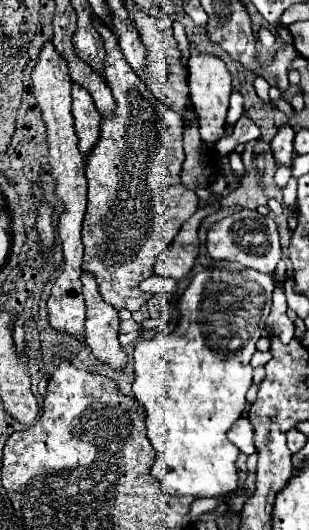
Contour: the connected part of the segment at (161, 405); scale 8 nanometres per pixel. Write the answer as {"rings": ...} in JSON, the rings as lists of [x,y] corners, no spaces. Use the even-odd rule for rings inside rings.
{"rings":[[[207,267],[191,279],[189,287],[177,301],[179,323],[173,333],[155,335],[151,339],[139,339],[133,351],[135,381],[133,395],[145,407],[147,413],[147,437],[157,451],[151,473],[161,481],[163,491],[169,495],[193,495],[193,497],[215,497],[235,491],[237,487],[237,447],[225,437],[229,427],[245,411],[245,395],[253,385],[253,369],[249,365],[255,343],[265,331],[273,293],[273,277],[255,269],[243,267],[241,271],[229,271],[219,267]],[[241,337],[243,347],[229,351],[229,343]]]}

